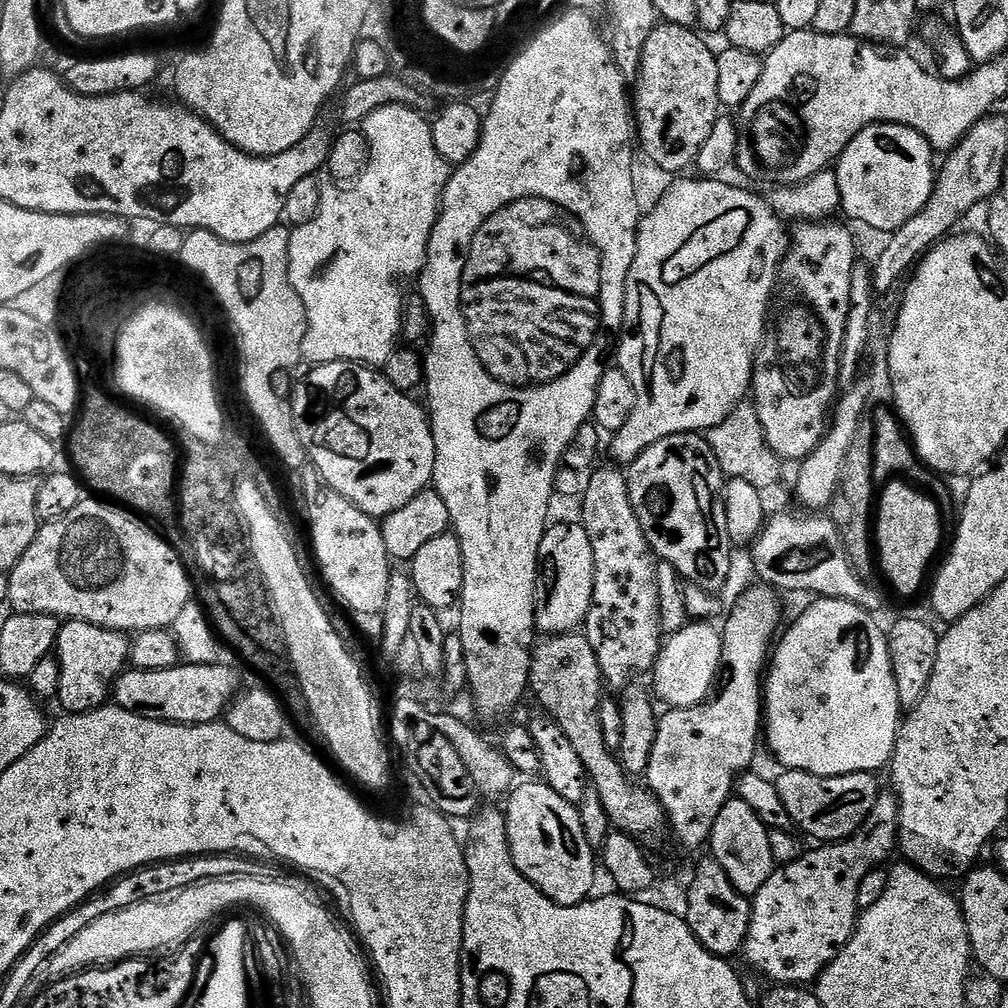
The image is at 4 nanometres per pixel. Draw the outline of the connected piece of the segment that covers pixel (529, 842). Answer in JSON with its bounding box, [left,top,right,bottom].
[506,783,598,906]

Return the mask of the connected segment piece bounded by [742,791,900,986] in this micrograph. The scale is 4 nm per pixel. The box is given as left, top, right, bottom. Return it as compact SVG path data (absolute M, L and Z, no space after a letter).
M881 791L876 798L875 806L870 810L870 814L864 819L864 825L859 830L853 832L847 840L838 840L835 842L825 843L823 846L816 846L816 849L805 851L803 856L799 856L794 862L777 867L771 874L770 878L766 878L766 886L762 886L762 890L758 890L754 899L751 901L752 917L750 918L750 926L748 933L744 939L744 947L742 956L748 959L748 964L756 972L761 972L771 983L776 986L808 986L811 985L821 973L824 972L831 960L844 949L846 942L850 942L852 933L856 931L856 921L858 919L858 907L856 908L856 899L860 896L860 883L887 858L893 851L898 848L898 829L900 827L900 801L896 799L891 791Z

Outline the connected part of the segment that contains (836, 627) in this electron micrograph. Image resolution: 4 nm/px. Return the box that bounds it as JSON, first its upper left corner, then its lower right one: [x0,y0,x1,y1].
[762,598,902,776]

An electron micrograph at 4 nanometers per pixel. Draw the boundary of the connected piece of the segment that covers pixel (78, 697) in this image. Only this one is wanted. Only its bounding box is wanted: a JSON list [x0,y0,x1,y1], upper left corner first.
[54,620,130,713]

